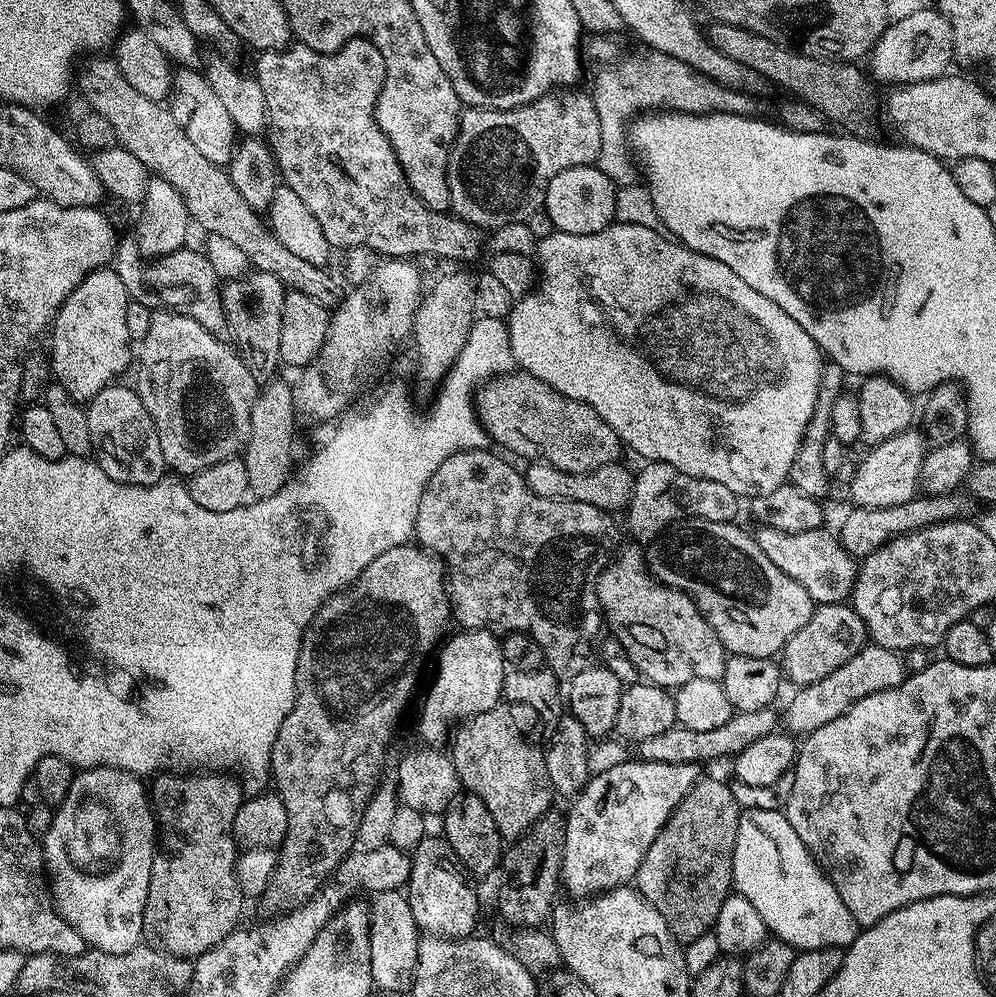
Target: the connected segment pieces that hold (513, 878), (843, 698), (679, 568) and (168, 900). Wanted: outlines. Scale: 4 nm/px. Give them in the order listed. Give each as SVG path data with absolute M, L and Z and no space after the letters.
M549 810L535 820L532 827L515 842L507 845L502 856L504 885L500 888L500 916L513 929L540 928L551 917L557 903L556 891L562 888L564 870L564 843L566 826L564 816Z
M869 643L850 662L838 666L834 674L826 674L822 682L805 684L800 692L788 704L788 709L783 709L782 724L793 737L804 738L809 732L826 726L826 722L834 722L854 702L862 702L862 698L870 698L870 694L878 694L882 690L894 690L894 686L902 686L906 675L906 660L899 652L891 652L888 648L880 648Z
M682 520L665 528L647 545L648 571L659 584L685 592L696 603L722 642L725 653L772 658L783 653L786 642L810 622L814 601L790 574L782 574L766 558L755 535L738 525Z
M212 770L207 774L160 774L157 775L151 783L152 782L153 784L150 784L150 803L154 809L154 815L158 825L158 839L156 842L156 850L152 854L150 886L146 894L146 906L144 907L143 939L147 941L151 947L157 948L161 952L168 952L171 956L197 958L203 955L204 952L210 951L212 947L218 946L218 944L226 939L231 932L235 931L241 923L239 920L240 915L244 912L246 897L243 890L238 886L238 878L236 877L236 857L238 855L238 849L236 847L236 839L234 838L234 817L238 814L238 806L246 798L246 792L240 789L241 781L237 779L235 775L225 774L220 770Z

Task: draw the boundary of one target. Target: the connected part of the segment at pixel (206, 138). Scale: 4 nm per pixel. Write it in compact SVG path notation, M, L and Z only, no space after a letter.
M177 67L172 73L172 91L170 93L170 107L174 114L174 122L186 130L186 138L199 150L209 162L226 166L232 161L232 155L238 143L238 129L234 118L230 118L230 110L225 110L218 94L214 94L214 86L210 86L207 75L197 68Z

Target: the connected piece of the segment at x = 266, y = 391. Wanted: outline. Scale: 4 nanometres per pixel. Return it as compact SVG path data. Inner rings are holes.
M280 379L267 381L257 391L256 401L252 403L250 438L242 453L248 491L256 500L265 500L278 494L278 490L282 490L282 486L287 484L293 475L292 443L296 440L298 417L292 402L292 384Z

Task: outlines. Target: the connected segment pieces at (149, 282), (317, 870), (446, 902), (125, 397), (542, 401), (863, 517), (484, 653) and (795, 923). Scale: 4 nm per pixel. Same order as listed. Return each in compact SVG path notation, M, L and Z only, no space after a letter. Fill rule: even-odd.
M121 239L116 246L114 267L133 301L149 306L159 305L169 312L194 318L194 322L206 326L206 330L215 336L223 337L227 333L226 310L220 293L222 281L203 251L196 249L195 252L191 246L185 246L151 260L140 253L135 239Z
M411 543L402 546L394 546L394 550L386 550L386 554L378 554L366 570L358 574L356 581L347 588L336 592L324 603L316 612L308 625L306 625L298 645L296 654L296 697L294 706L290 714L282 722L278 734L274 738L272 747L272 770L270 773L271 783L275 792L282 798L282 804L286 806L288 815L288 825L286 826L286 838L278 849L278 859L276 869L272 875L272 881L266 886L262 897L262 903L269 908L269 913L286 913L292 908L306 903L309 897L315 895L324 885L329 883L330 877L335 873L339 864L343 862L344 856L353 851L356 840L356 831L360 828L360 819L364 816L364 811L368 808L368 803L372 800L372 795L376 792L376 783L380 780L380 767L384 764L384 751L388 748L388 743L392 740L392 735L396 732L396 727L400 724L400 719L404 716L404 711L408 708L408 703L412 700L412 695L416 692L416 683L420 680L420 671L424 668L424 663L429 663L430 657L437 651L438 645L445 639L446 631L444 627L450 624L450 609L448 607L448 590L446 587L446 573L444 565L437 557L430 552L425 552L419 546Z
M426 835L411 850L412 869L406 895L410 910L414 910L414 922L420 927L421 933L445 936L448 940L463 940L475 933L472 931L480 920L480 900L476 897L476 888L471 884L470 874L462 866L458 854L454 854L447 840L436 836Z
M113 382L106 385L102 390L98 390L95 398L87 401L86 415L90 448L94 453L96 463L110 478L123 484L153 484L165 479L166 476L162 442L158 442L158 430L142 402L142 398L136 393L135 387L128 385L127 388L126 385L120 383L124 382Z
M508 370L485 380L474 393L474 403L489 441L501 444L505 453L513 452L524 462L543 462L570 474L582 474L621 459L618 434L591 406L558 394L528 372Z
M918 494L910 502L902 502L902 506L886 508L853 507L852 513L838 527L840 544L857 561L863 562L870 554L886 547L894 538L905 536L908 532L922 530L926 526L941 524L944 520L962 520L971 517L972 511L978 508L977 501L967 494L949 494L946 496L930 496Z
M474 628L471 630L460 630L460 633L457 636L449 635L447 639L443 641L439 645L438 651L435 653L434 656L434 664L436 660L436 673L432 676L432 681L428 684L428 693L424 696L424 705L420 708L420 717L416 720L416 732L418 735L421 736L423 743L428 746L440 746L449 739L450 736L450 727L448 728L448 723L451 720L456 720L455 722L463 721L465 718L470 716L476 716L480 712L490 712L493 711L497 707L496 703L501 703L502 700L502 691L504 688L504 673L506 671L506 665L504 659L502 658L502 650L500 649L500 640L498 639L497 633L494 632L487 632L484 628Z
M750 808L741 815L734 848L732 882L739 896L746 898L750 906L754 906L758 914L762 914L762 922L766 922L769 933L794 949L839 948L844 950L855 942L862 931L854 914L846 910L832 880L816 863L816 857L804 845L802 838L798 838L798 833L794 831L794 826L790 826L787 815L783 811Z

